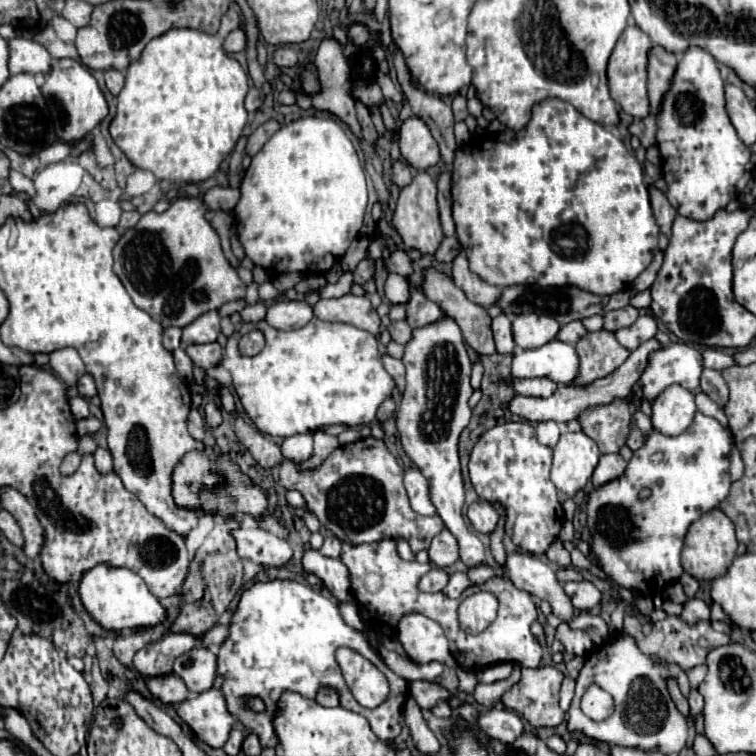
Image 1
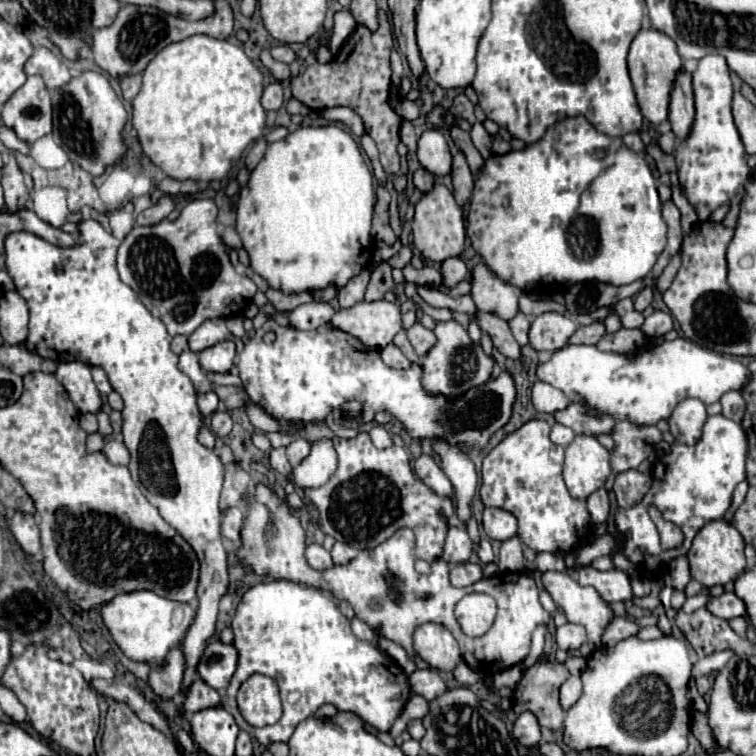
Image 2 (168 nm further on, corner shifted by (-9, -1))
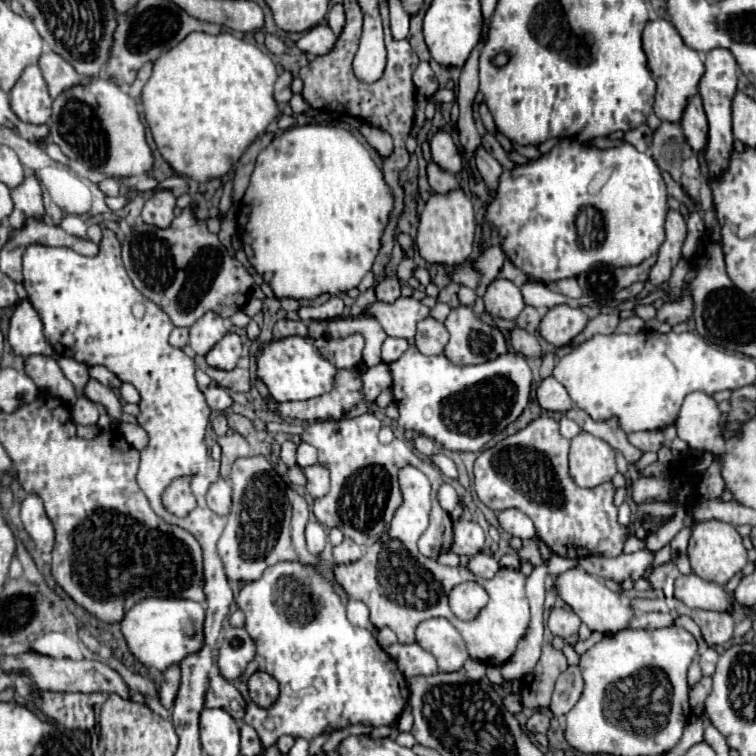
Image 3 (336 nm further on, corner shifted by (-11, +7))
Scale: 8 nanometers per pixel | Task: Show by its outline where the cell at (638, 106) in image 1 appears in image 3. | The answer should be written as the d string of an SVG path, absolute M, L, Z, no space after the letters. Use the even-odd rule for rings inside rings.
M658 18L658 20L652 20L646 24L642 42L644 42L644 52L648 56L648 66L652 70L656 86L658 86L654 112L660 120L680 122L688 100L698 92L698 82L704 76L704 64L698 58L698 52L684 44L682 36L672 26L672 22L668 22L664 18Z

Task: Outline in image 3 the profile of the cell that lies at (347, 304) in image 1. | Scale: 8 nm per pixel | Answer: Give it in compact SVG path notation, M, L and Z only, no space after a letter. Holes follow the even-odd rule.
M398 298L394 304L372 304L368 314L378 318L388 336L408 340L416 336L416 324L430 316L430 308L416 298Z

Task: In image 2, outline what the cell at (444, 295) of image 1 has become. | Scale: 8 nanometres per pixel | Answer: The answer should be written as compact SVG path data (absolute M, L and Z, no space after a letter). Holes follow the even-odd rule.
M476 310L476 314L472 316L482 334L488 334L494 342L494 348L498 348L500 354L508 356L508 358L518 358L520 356L520 346L516 344L510 328L508 328L508 322L494 316L494 314L488 314L488 312L482 312L482 310Z

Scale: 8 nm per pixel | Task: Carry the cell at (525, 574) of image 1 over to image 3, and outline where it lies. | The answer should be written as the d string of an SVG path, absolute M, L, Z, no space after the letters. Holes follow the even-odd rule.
M572 568L568 572L562 572L556 576L558 584L558 596L572 606L572 610L580 616L580 620L594 632L602 634L616 634L628 626L628 620L632 620L634 610L628 602L624 602L616 592L606 588L598 578L586 574L582 568Z

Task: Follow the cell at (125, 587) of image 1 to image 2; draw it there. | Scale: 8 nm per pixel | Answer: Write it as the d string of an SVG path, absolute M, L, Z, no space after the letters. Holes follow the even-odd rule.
M136 590L136 592L120 592L110 602L102 604L102 618L106 628L110 630L114 642L120 650L136 662L152 662L162 664L168 650L182 642L184 632L188 630L190 622L194 620L194 608L184 602L174 602L158 596L150 590Z

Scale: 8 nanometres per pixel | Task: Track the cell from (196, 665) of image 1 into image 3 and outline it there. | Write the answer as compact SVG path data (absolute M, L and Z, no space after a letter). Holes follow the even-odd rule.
M230 626L220 636L220 674L226 680L236 680L244 674L246 666L256 658L256 642L248 636L244 628Z

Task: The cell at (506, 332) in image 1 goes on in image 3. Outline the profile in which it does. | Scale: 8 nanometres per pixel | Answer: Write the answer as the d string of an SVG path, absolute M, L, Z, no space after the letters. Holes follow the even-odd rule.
M526 306L526 308L522 310L522 314L518 316L516 324L518 324L522 330L534 334L534 332L538 330L538 326L540 326L540 320L542 320L542 314L538 312L538 308L534 308L534 306Z

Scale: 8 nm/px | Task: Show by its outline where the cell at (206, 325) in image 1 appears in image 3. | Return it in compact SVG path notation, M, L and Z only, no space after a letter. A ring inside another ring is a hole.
M208 312L200 320L196 320L196 324L190 326L190 348L196 354L204 356L214 348L216 342L224 338L226 332L226 322L218 314Z

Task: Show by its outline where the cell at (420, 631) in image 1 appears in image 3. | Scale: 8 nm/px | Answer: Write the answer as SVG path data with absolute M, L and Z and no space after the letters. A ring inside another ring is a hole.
M432 618L416 628L416 642L436 656L440 672L456 672L468 660L460 632L446 618Z

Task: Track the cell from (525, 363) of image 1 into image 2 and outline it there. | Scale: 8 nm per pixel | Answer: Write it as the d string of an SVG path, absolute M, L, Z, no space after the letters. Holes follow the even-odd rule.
M676 338L674 342L662 342L660 346L654 346L650 350L642 350L630 356L600 352L596 346L568 344L556 350L550 356L550 360L540 362L536 366L536 376L538 380L560 388L570 398L570 402L586 402L590 408L598 412L606 412L606 414L612 414L614 418L630 420L634 424L656 424L662 418L666 420L674 410L674 406L684 398L698 398L704 404L714 404L720 400L724 392L740 390L748 382L750 370L736 358L716 354L708 348L694 344L688 338Z

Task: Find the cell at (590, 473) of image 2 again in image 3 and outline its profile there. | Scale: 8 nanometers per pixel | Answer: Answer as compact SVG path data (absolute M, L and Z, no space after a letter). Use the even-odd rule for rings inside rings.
M580 432L570 442L570 476L580 488L594 488L616 474L614 450L600 438Z

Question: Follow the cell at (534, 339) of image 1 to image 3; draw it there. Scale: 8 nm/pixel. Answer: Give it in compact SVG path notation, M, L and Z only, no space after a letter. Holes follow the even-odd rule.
M566 304L554 306L540 324L540 334L544 340L548 340L554 346L564 346L570 344L574 336L578 336L586 324L588 316L582 308L570 308Z

